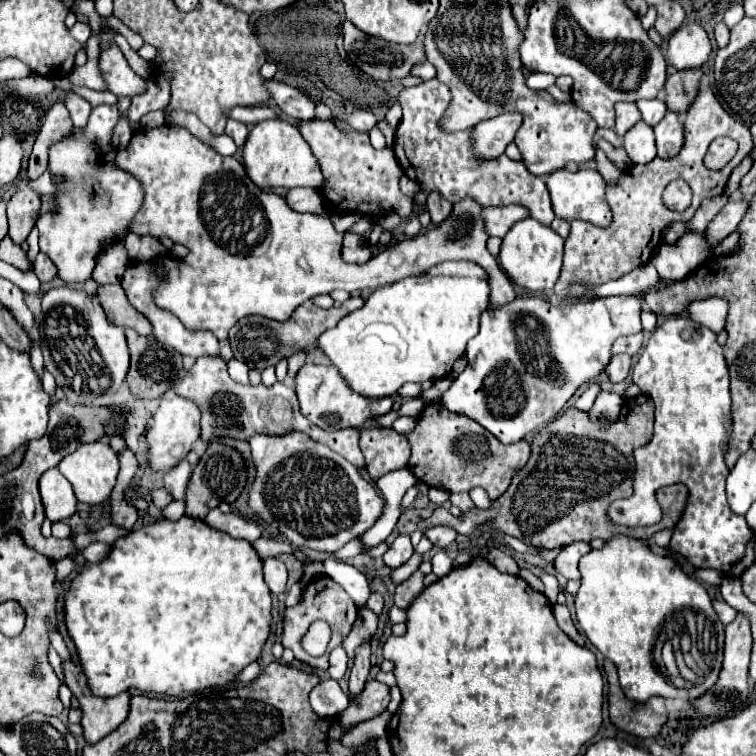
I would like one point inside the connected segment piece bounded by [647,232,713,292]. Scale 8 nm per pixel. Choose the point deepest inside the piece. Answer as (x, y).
(674, 262)

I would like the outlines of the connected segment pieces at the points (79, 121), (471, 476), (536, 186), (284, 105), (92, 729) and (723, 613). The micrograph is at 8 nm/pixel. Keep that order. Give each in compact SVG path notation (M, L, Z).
M67 94L65 96L65 106L71 112L71 120L73 120L74 127L81 128L81 126L87 124L87 118L91 114L91 104L87 100L83 100L81 96Z
M439 402L425 404L417 416L417 428L405 436L413 450L407 468L417 480L445 492L469 492L481 486L491 500L497 500L509 488L511 478L527 464L531 454L531 446L525 440L503 444L475 420L449 412Z
M437 78L413 88L403 88L399 94L403 118L395 132L393 150L405 176L419 186L415 194L417 204L423 206L429 192L439 192L451 204L463 198L473 198L483 208L521 204L529 210L531 218L549 226L555 214L543 178L533 176L523 162L515 162L507 154L493 160L473 160L473 148L469 148L469 134L473 136L473 128L463 132L445 132L441 128L441 118L447 112L451 98L449 86L441 84Z
M269 80L267 86L273 92L273 100L287 118L299 118L299 120L315 118L315 102L309 100L305 94L301 94L297 88L273 80Z
M63 662L63 670L69 690L81 704L83 710L81 724L85 728L87 742L91 744L99 742L103 736L117 730L125 722L125 716L129 716L129 700L131 700L129 692L121 692L113 698L93 696L81 664Z
M715 600L713 608L715 608L715 612L717 612L717 616L719 616L719 620L721 620L723 626L727 626L737 616L737 610L731 608L729 604L725 604L723 600Z

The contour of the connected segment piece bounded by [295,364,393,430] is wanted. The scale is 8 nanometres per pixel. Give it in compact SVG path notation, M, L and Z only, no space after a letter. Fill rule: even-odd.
M317 364L301 366L299 372L295 374L295 392L299 396L303 416L309 418L315 426L321 426L323 430L363 428L363 424L369 418L373 418L377 414L387 414L393 406L393 398L369 400L369 398L349 390L335 366L317 366Z

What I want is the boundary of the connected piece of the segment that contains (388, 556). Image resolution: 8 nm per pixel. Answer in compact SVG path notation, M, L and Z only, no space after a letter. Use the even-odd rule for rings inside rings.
M401 534L401 536L395 538L395 542L393 542L393 544L389 546L389 550L385 552L383 562L385 562L385 566L389 566L389 568L399 568L401 564L405 564L405 562L411 558L411 554L413 554L413 546L411 546L409 536Z

